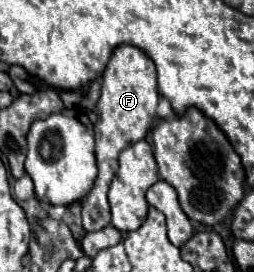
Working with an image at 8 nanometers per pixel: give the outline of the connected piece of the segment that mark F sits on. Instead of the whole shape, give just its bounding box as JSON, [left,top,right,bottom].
[83,45,159,231]

